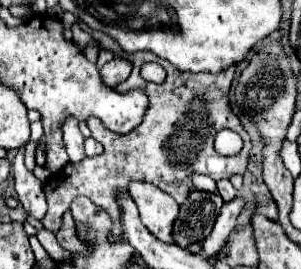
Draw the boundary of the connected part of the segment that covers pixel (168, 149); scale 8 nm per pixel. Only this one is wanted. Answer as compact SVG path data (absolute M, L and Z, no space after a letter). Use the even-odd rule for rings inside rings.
M95 33L95 41L101 43L103 49L113 51L117 57L127 59L133 63L131 77L117 87L119 93L127 93L133 89L143 89L149 97L149 105L145 111L145 117L139 127L135 127L129 135L123 137L123 141L103 141L103 127L97 123L89 123L91 135L99 139L99 143L105 147L103 155L83 159L79 163L67 163L65 169L55 173L49 183L45 185L45 197L49 203L49 209L45 217L41 219L43 227L49 231L57 231L61 227L61 217L69 209L71 201L77 195L87 195L95 205L101 205L115 221L115 229L111 237L115 241L123 241L121 225L119 225L119 207L115 203L115 187L127 189L127 181L151 181L159 189L167 191L179 205L185 201L189 187L191 187L191 171L203 173L213 177L213 181L229 179L231 175L239 173L243 175L247 169L247 159L251 151L251 141L247 131L243 129L241 121L229 107L229 87L235 75L235 65L227 67L225 71L217 75L203 75L203 73L181 73L179 69L171 67L167 71L167 79L161 85L147 83L139 77L141 69L141 53L125 55L111 37L105 37L105 33ZM215 129L233 129L243 137L243 149L237 157L225 157L219 155L213 149L213 137Z

